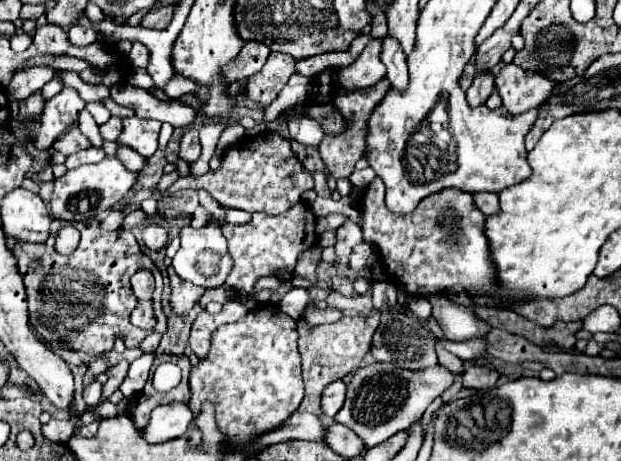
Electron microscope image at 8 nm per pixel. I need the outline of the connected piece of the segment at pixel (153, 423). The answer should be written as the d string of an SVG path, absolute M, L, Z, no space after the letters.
M186 403L160 405L152 411L150 425L144 429L144 439L148 443L164 443L176 439L188 429L192 419L192 409Z

